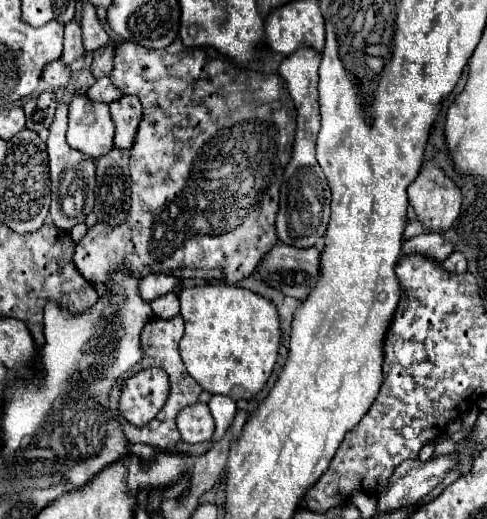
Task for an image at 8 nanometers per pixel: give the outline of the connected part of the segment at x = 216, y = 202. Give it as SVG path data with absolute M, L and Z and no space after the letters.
M174 40L170 46L162 50L150 50L144 46L138 46L134 42L124 42L116 46L114 56L114 70L110 72L110 80L114 86L118 86L124 94L138 96L142 104L142 118L138 124L138 132L134 138L134 144L130 148L130 190L132 190L132 204L130 212L120 226L110 226L104 222L98 222L88 228L86 236L76 244L74 264L78 272L94 284L102 284L108 278L108 272L120 262L126 260L130 268L138 276L148 274L170 274L176 278L204 278L204 280L220 280L226 284L236 284L252 274L252 270L258 266L260 258L278 242L276 236L276 214L278 214L278 200L280 200L280 184L282 174L286 168L286 162L290 162L294 132L296 132L296 108L294 102L286 90L286 82L278 74L260 74L254 70L244 70L232 64L224 58L210 58L204 48L186 48L180 40Z

